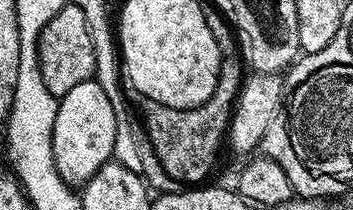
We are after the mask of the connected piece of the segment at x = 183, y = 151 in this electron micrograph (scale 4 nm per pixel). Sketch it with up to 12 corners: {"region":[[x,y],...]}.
{"region":[[239,41],[219,57],[213,94],[170,108],[132,91],[165,174],[199,186],[245,79]]}

